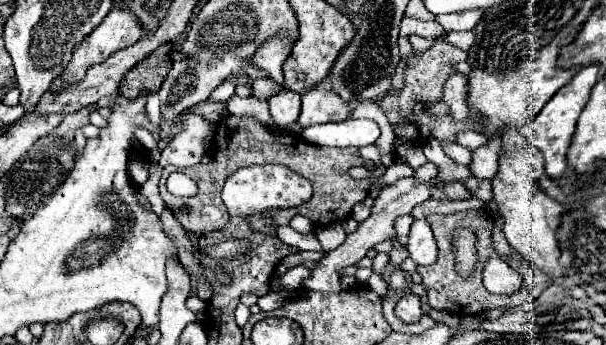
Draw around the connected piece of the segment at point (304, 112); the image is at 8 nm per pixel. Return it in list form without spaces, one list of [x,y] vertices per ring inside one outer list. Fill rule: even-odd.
[[[313,88],[301,96],[301,114],[297,124],[301,128],[309,128],[323,122],[341,122],[349,114],[349,104],[343,102],[335,92]]]

